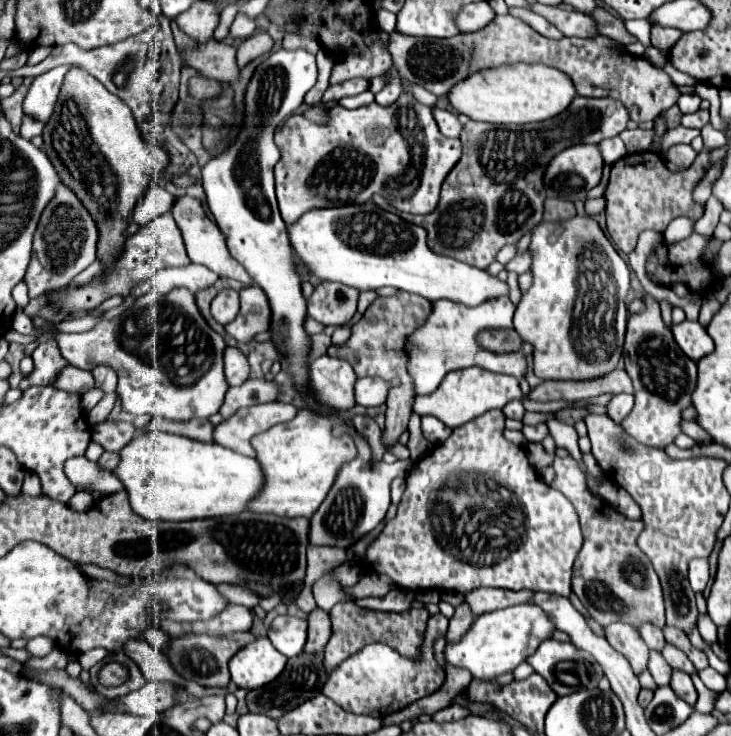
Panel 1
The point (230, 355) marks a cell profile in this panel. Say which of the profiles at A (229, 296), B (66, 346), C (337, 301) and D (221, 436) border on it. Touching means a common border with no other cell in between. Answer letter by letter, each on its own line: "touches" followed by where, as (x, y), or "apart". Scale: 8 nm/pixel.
A: apart
B: touches (224, 367)
C: apart
D: apart

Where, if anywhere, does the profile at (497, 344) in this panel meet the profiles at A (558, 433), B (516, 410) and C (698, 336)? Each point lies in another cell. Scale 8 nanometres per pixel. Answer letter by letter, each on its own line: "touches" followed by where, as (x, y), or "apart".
A: apart
B: apart
C: apart

